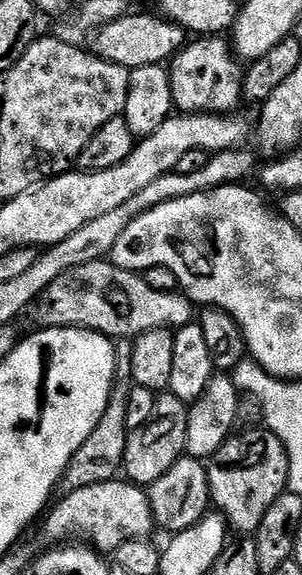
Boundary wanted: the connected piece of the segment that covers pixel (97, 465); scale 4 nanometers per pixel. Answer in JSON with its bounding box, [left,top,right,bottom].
[61,352,132,493]

